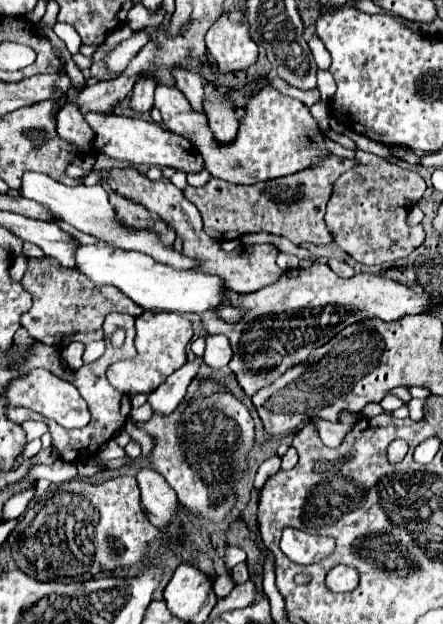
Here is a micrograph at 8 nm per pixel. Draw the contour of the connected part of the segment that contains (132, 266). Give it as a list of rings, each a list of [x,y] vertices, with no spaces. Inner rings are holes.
[[[79,243],[75,253],[75,271],[85,273],[91,283],[95,285],[113,285],[121,289],[129,299],[133,299],[143,309],[161,309],[161,311],[181,311],[181,313],[203,313],[207,309],[217,309],[217,315],[227,321],[235,323],[241,319],[243,311],[233,307],[229,301],[225,301],[223,291],[225,285],[219,277],[199,273],[193,269],[173,269],[163,263],[153,261],[149,255],[139,251],[123,251],[115,249],[103,243],[95,245],[83,245]],[[225,301],[225,305],[221,305]]]

